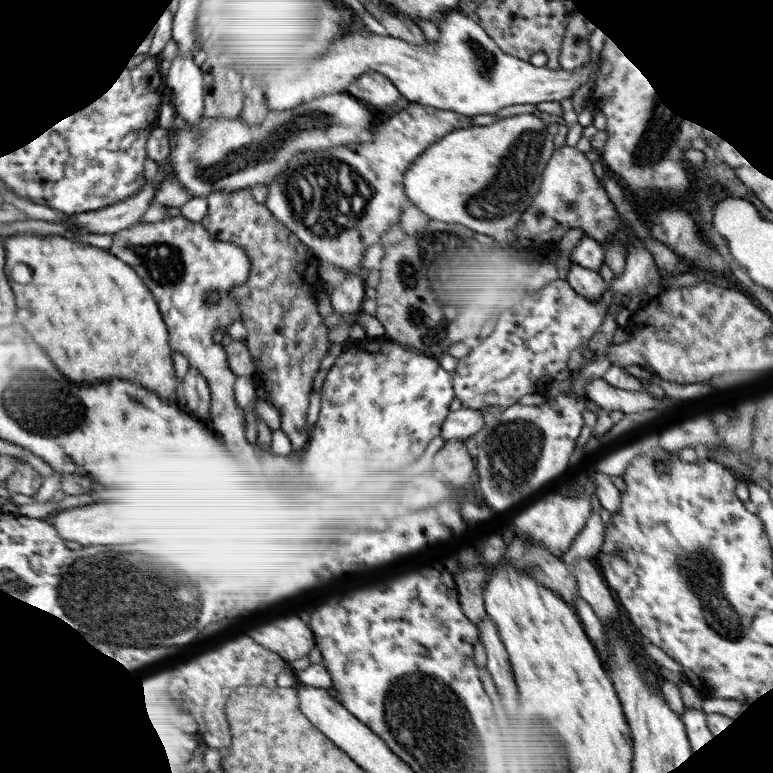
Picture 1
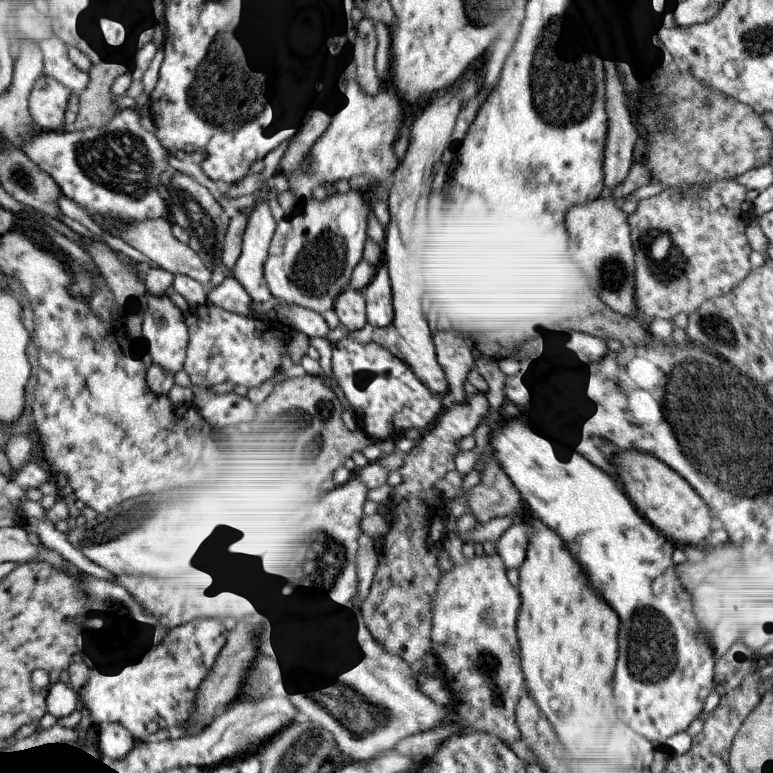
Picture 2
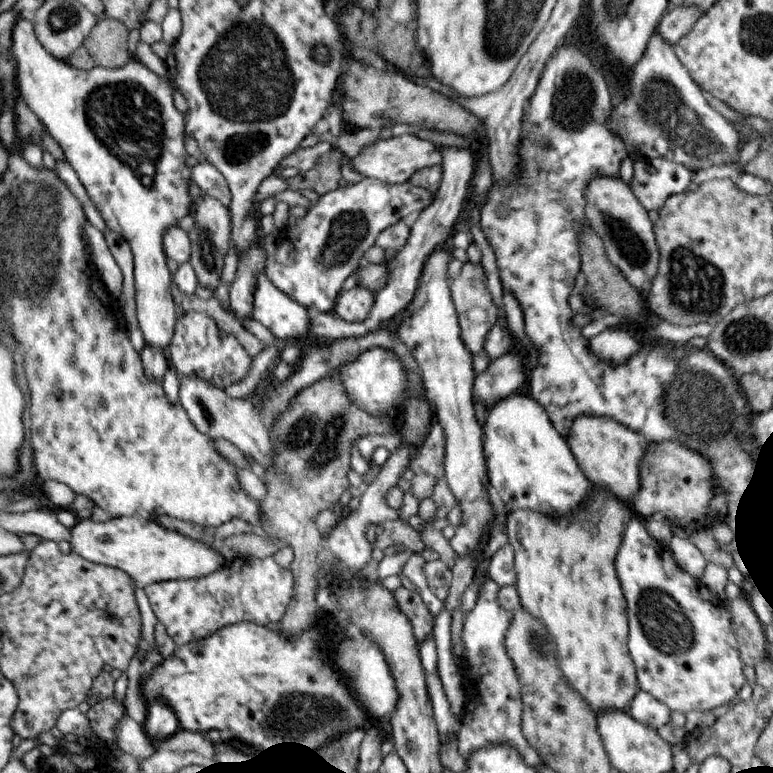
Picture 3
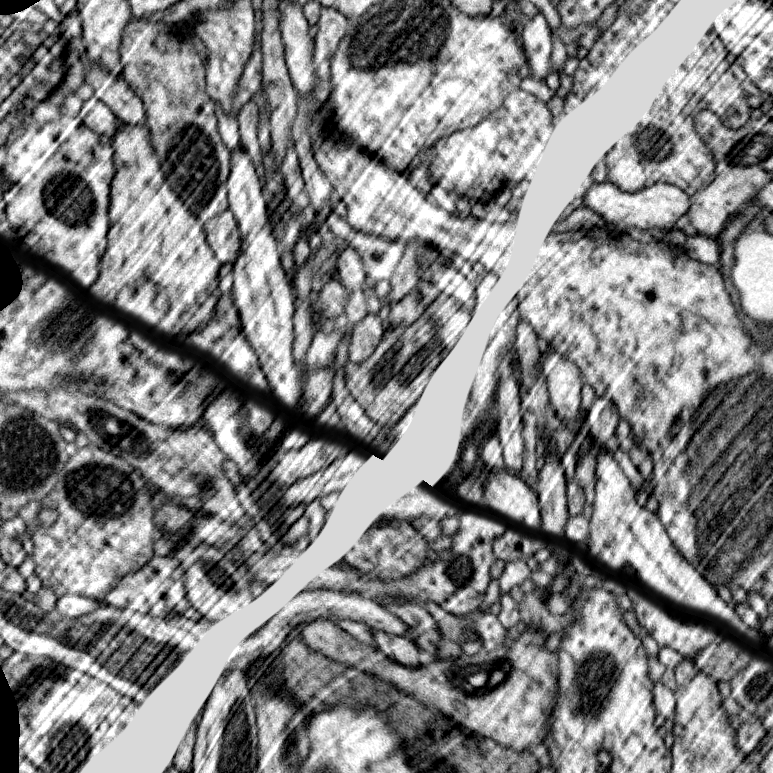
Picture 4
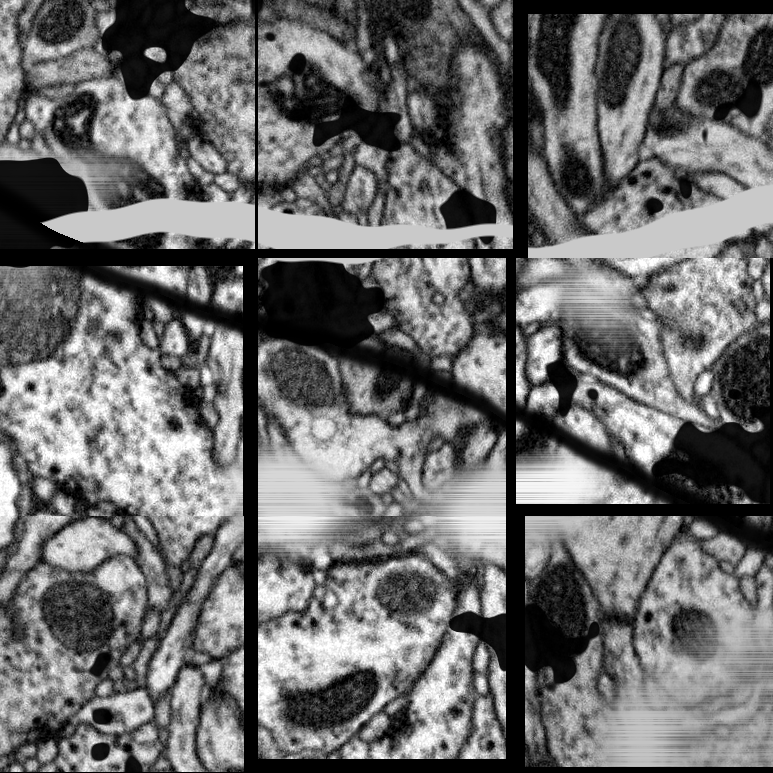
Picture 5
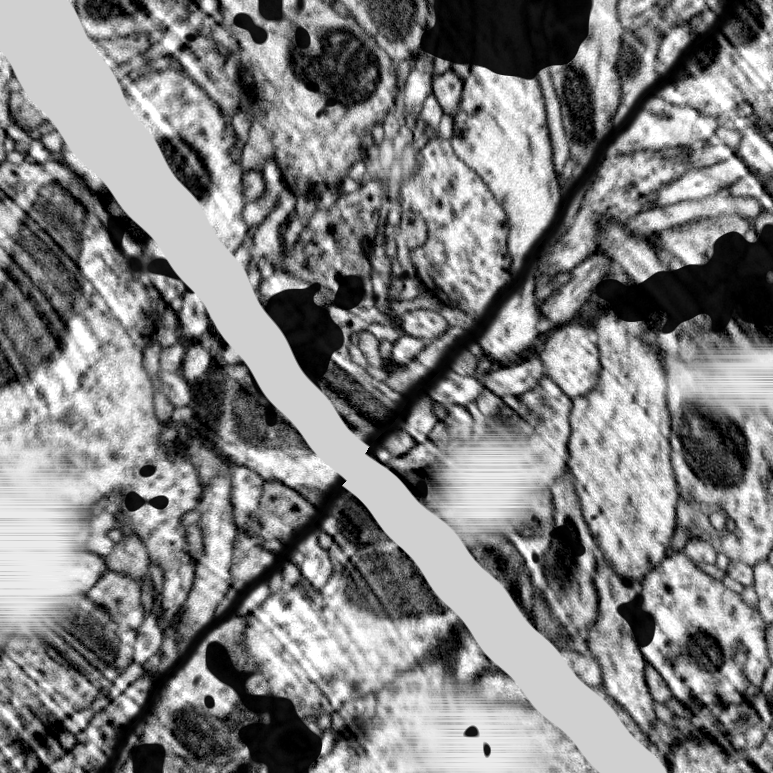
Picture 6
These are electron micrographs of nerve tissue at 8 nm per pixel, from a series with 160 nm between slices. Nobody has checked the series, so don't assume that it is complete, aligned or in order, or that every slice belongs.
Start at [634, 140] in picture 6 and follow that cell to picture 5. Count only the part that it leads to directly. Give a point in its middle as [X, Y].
[719, 185]

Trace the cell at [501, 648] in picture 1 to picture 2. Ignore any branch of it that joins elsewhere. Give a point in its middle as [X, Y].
[409, 343]

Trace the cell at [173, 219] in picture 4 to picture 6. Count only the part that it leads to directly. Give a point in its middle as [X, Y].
[621, 471]

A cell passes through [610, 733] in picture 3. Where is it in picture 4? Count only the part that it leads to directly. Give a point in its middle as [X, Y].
[114, 89]

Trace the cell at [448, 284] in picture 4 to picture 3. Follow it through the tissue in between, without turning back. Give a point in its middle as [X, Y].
[213, 413]

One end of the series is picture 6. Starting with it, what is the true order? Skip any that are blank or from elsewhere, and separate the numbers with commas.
6, 5, 4, 3, 2, 1

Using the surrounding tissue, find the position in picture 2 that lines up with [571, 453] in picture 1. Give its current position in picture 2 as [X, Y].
[259, 242]

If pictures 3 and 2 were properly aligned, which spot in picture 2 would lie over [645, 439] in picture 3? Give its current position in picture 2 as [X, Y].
[683, 466]

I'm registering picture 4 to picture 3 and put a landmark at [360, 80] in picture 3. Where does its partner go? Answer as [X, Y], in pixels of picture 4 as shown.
[496, 720]

